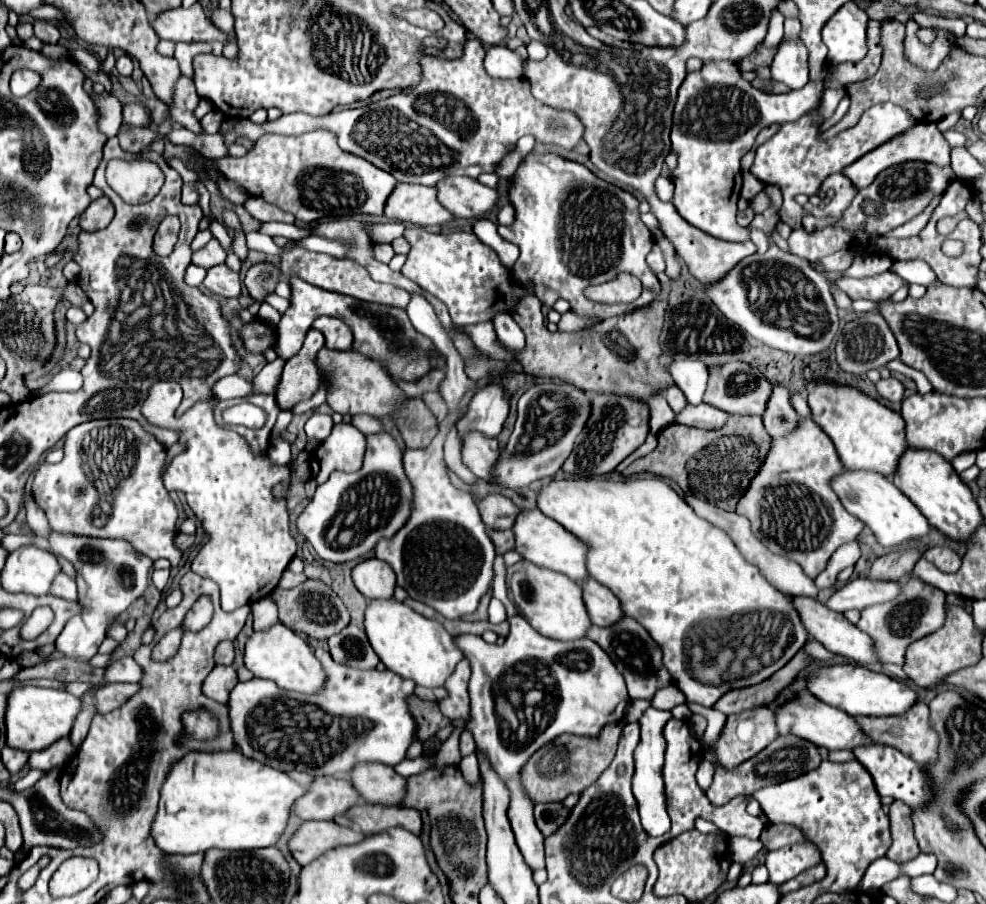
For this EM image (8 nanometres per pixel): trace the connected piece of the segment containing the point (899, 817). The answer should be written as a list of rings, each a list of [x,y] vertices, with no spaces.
[[[895,800],[891,804],[889,818],[891,818],[893,844],[887,850],[887,858],[893,860],[893,862],[897,862],[897,864],[909,862],[909,860],[913,860],[913,858],[917,858],[921,854],[919,844],[915,842],[911,814],[913,814],[913,810],[907,804],[903,804],[899,800]]]

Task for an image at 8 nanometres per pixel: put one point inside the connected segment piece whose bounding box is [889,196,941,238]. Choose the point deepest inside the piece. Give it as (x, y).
(916, 225)

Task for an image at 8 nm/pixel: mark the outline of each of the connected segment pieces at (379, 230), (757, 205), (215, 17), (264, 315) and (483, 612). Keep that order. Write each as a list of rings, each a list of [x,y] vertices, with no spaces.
[[[387,220],[387,222],[375,224],[375,226],[365,224],[365,230],[367,230],[367,234],[371,236],[373,242],[391,242],[397,236],[403,236],[407,226],[401,224],[401,222],[395,222],[395,220]]]
[[[759,192],[759,194],[749,202],[749,206],[751,206],[751,210],[753,210],[755,214],[761,214],[761,212],[765,212],[765,210],[769,208],[769,198],[767,198],[763,192]]]
[[[217,8],[213,14],[211,14],[211,20],[213,24],[223,30],[223,32],[231,32],[233,30],[233,14],[229,8]]]
[[[263,302],[261,304],[261,310],[259,310],[259,314],[257,314],[263,322],[269,322],[269,324],[279,324],[279,318],[281,318],[281,312],[277,312],[273,306],[269,306],[267,302]]]
[[[489,588],[489,592],[481,598],[477,610],[471,612],[471,614],[465,614],[463,618],[465,618],[465,620],[485,620],[485,618],[487,618],[487,606],[489,606],[489,600],[491,600],[491,598],[493,598],[493,588]]]

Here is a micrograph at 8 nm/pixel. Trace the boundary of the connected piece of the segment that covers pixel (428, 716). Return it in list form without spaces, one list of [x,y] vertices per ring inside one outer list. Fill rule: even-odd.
[[[412,695],[407,698],[409,710],[415,716],[415,720],[419,722],[419,732],[417,732],[417,740],[427,740],[431,736],[435,736],[441,728],[445,728],[449,722],[449,718],[443,718],[441,724],[441,710],[437,706],[437,702],[429,702],[429,700],[421,700],[417,696]]]

